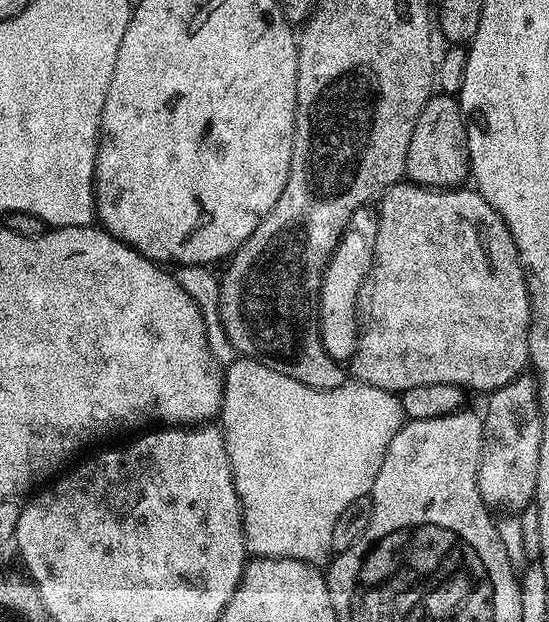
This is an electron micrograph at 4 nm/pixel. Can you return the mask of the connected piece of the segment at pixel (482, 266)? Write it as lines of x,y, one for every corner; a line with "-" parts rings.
401,182
392,185
379,197
380,218
375,221
376,238
371,245
372,265
360,288
358,301
358,331
356,350
350,366
357,381
388,392
403,394
410,388
427,384
455,384
457,388
491,394
506,386
525,371
528,359
528,329
532,327
532,300
528,297
528,279
516,252
516,243
506,222
496,213
494,206
482,194
468,186
455,188
425,188
423,184

